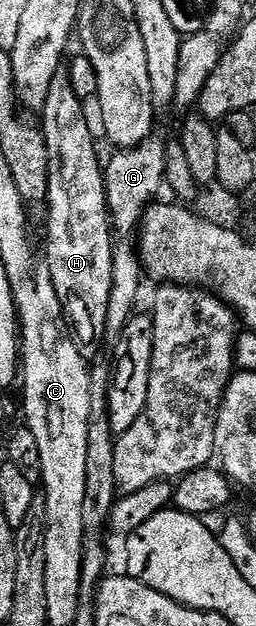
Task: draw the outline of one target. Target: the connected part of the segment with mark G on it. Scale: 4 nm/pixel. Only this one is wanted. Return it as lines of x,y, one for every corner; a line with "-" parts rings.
157,136
145,138
139,146
119,149
105,163
106,203
110,209
110,225
117,239
112,256
112,296
108,304
106,333
117,336
126,326
126,321
135,313
138,302
138,289
142,286
144,271
139,259
130,251
130,242
126,237
133,235
136,223
147,206
151,205
164,190
166,181
166,142

